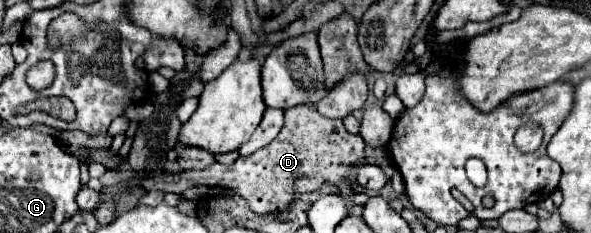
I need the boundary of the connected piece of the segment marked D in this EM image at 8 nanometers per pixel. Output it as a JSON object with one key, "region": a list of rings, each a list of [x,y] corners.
{"region":[[[295,107],[295,109],[285,111],[285,125],[283,125],[281,133],[269,145],[261,147],[257,153],[253,153],[249,157],[239,157],[233,165],[213,163],[205,171],[183,171],[179,175],[163,173],[163,175],[147,179],[145,185],[147,185],[147,189],[157,189],[163,193],[183,193],[185,189],[195,187],[195,185],[227,187],[227,189],[233,189],[235,193],[239,193],[249,203],[249,209],[253,213],[269,215],[269,213],[283,213],[295,199],[299,199],[299,195],[303,195],[307,191],[319,191],[323,185],[335,187],[335,175],[343,175],[343,171],[347,167],[361,165],[363,161],[365,161],[365,143],[359,135],[347,133],[347,129],[343,127],[343,121],[339,121],[339,119],[331,121],[329,117],[323,117],[313,107]]]}

